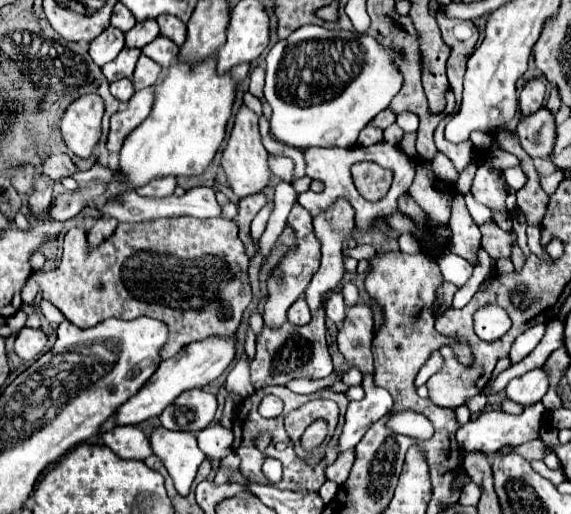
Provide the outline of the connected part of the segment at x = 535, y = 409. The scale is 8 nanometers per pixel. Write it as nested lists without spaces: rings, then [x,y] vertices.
[[[537,402],[533,406],[527,406],[525,412],[519,414],[519,416],[511,416],[511,414],[495,412],[495,410],[485,410],[477,418],[469,420],[465,426],[461,426],[457,430],[457,442],[463,450],[479,450],[483,454],[495,454],[505,446],[515,448],[515,446],[521,446],[523,442],[535,440],[539,428],[545,422],[547,422],[547,410],[541,402]]]

